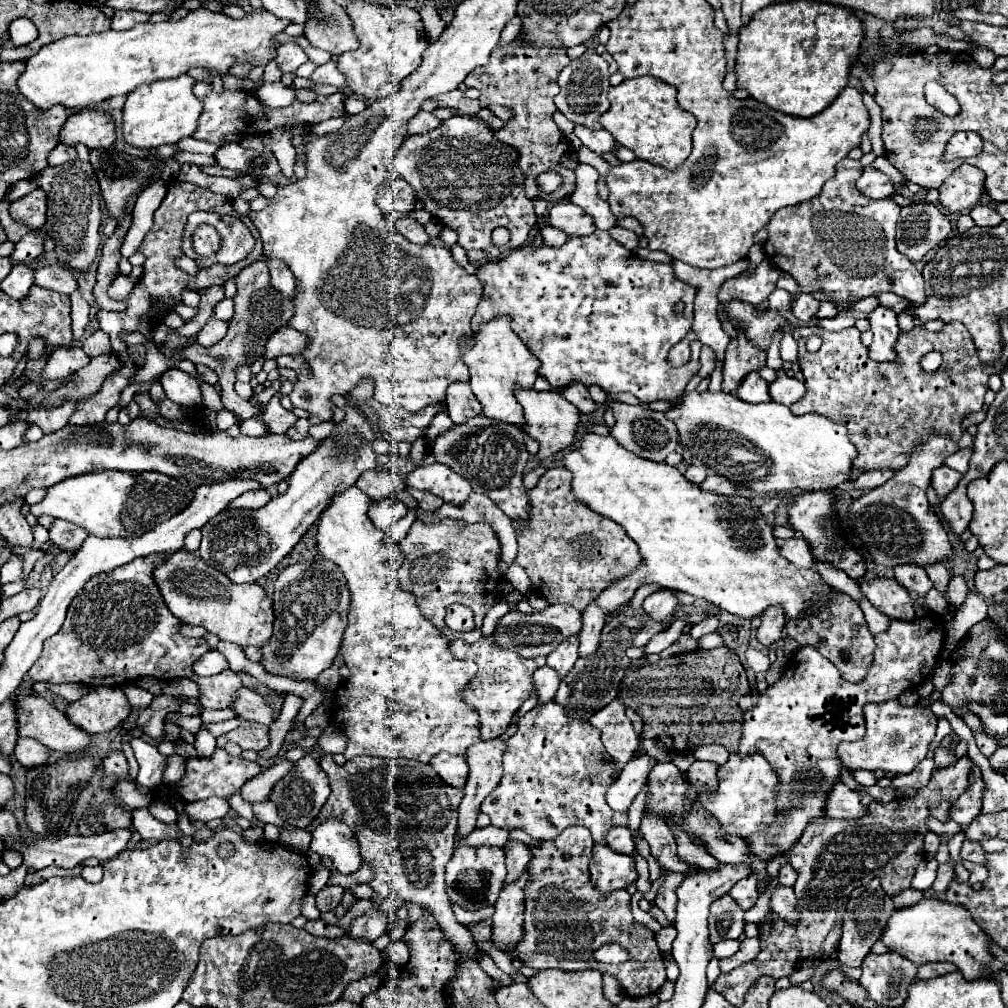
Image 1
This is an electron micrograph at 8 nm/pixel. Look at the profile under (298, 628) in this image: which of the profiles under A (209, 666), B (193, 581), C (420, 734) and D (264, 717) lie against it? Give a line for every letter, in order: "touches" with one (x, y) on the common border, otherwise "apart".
A: apart
B: touches (272, 624)
C: touches (349, 592)
D: apart

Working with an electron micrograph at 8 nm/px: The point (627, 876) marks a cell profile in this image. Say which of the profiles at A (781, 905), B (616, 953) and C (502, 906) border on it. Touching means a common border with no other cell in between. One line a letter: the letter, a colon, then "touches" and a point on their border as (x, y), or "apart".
A: apart
B: apart
C: apart

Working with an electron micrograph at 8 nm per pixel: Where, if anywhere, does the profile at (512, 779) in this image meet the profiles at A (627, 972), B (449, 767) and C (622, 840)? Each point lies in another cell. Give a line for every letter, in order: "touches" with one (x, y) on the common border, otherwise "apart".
A: touches (569, 827)
B: apart
C: touches (611, 829)

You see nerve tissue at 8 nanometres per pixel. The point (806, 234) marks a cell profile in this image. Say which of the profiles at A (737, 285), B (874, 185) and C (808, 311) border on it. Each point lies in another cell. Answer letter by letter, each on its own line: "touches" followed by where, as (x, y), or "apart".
A: touches (774, 265)
B: touches (863, 193)
C: touches (806, 293)

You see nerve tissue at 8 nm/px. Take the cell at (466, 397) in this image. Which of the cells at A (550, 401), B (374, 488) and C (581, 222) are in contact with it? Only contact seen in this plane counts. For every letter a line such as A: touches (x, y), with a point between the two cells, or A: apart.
A: apart
B: apart
C: apart

